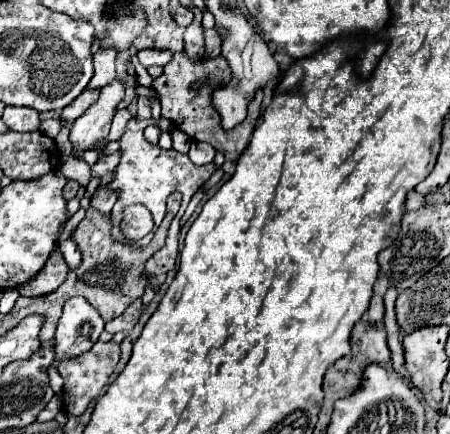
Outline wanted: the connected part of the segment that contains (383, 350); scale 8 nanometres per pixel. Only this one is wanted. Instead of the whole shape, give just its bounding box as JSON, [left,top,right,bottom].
[334,320,390,374]

